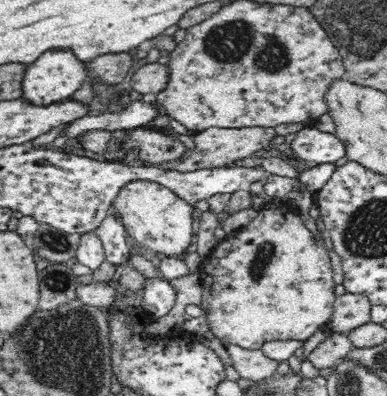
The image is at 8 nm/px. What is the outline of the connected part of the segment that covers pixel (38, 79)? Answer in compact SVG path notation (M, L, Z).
M70 49L44 51L34 63L25 67L22 80L23 98L39 106L70 98L86 82L88 76L87 65L87 62L78 60L77 55L74 55Z

